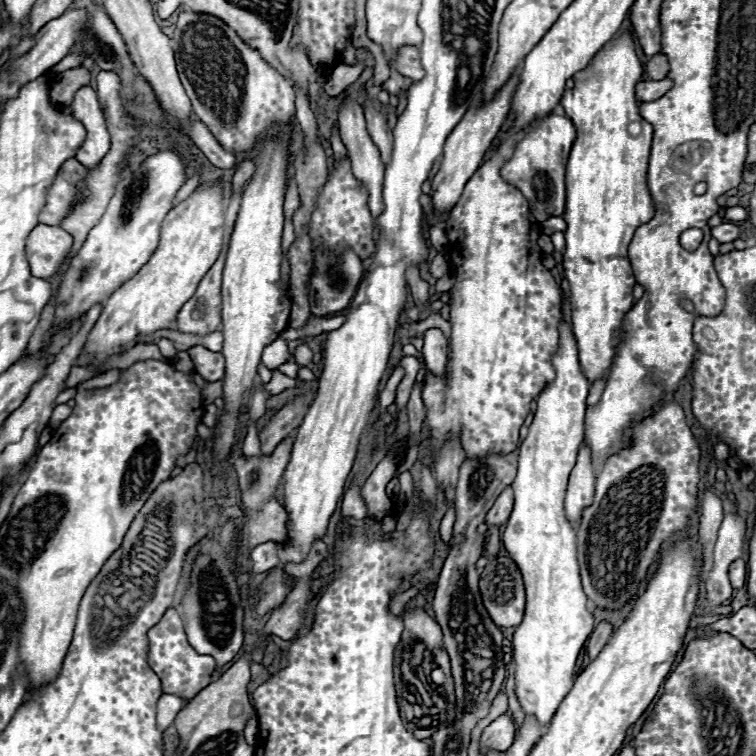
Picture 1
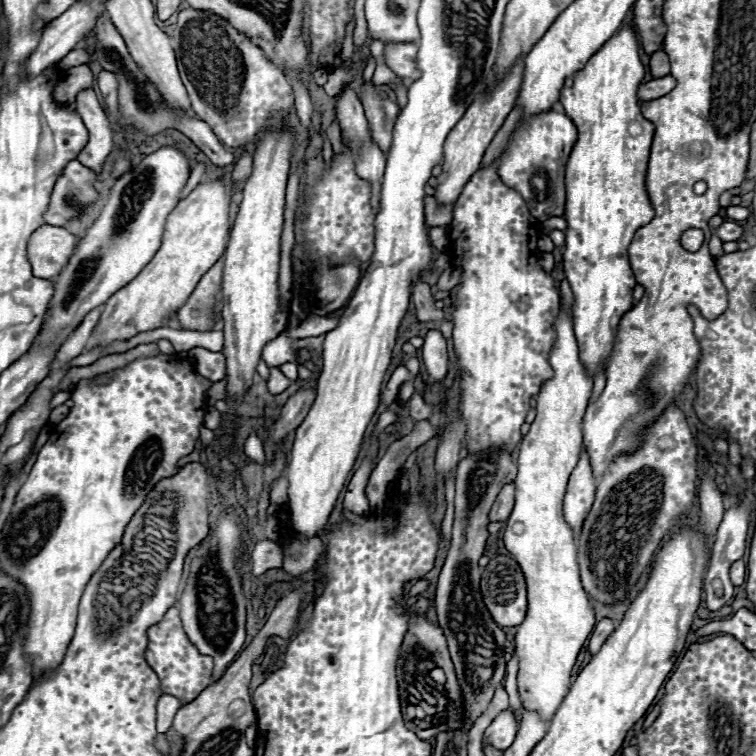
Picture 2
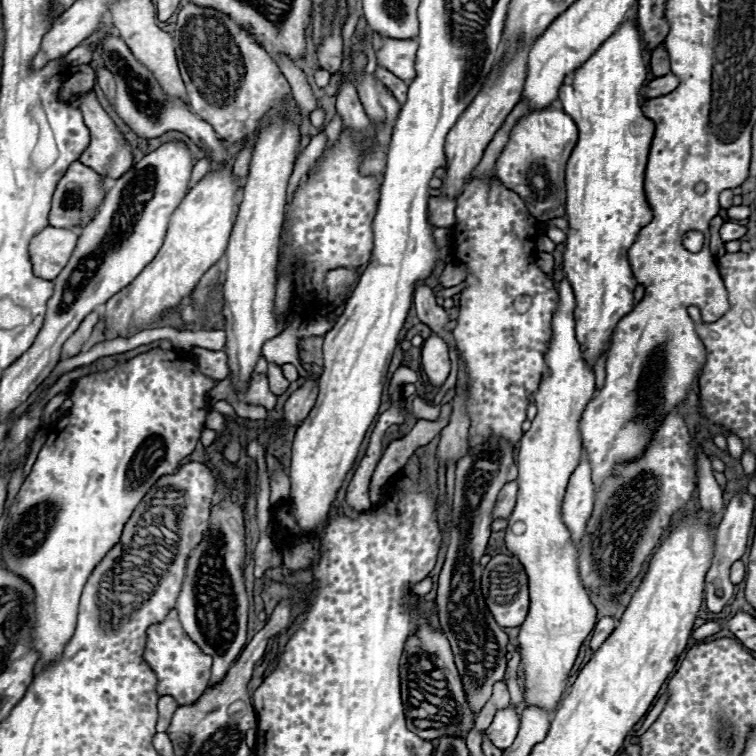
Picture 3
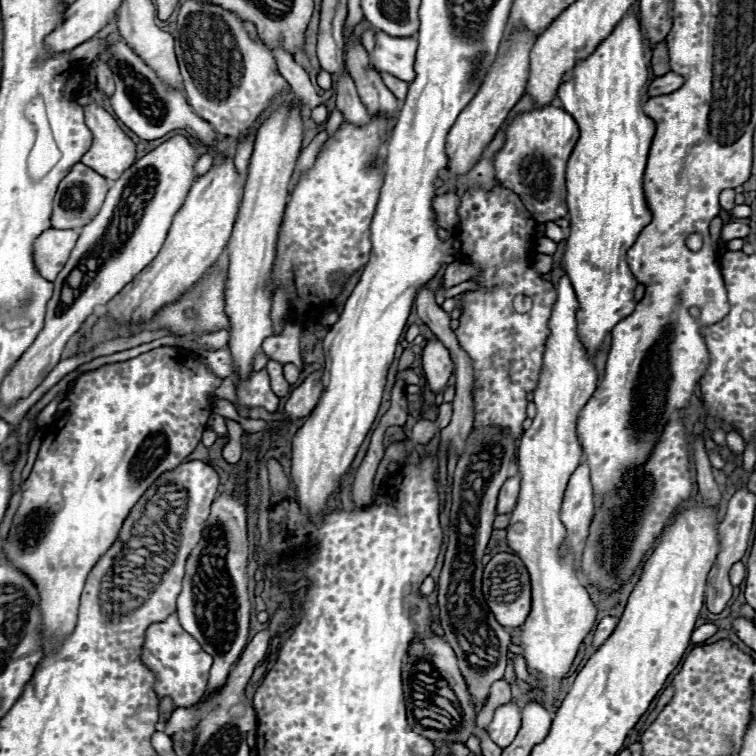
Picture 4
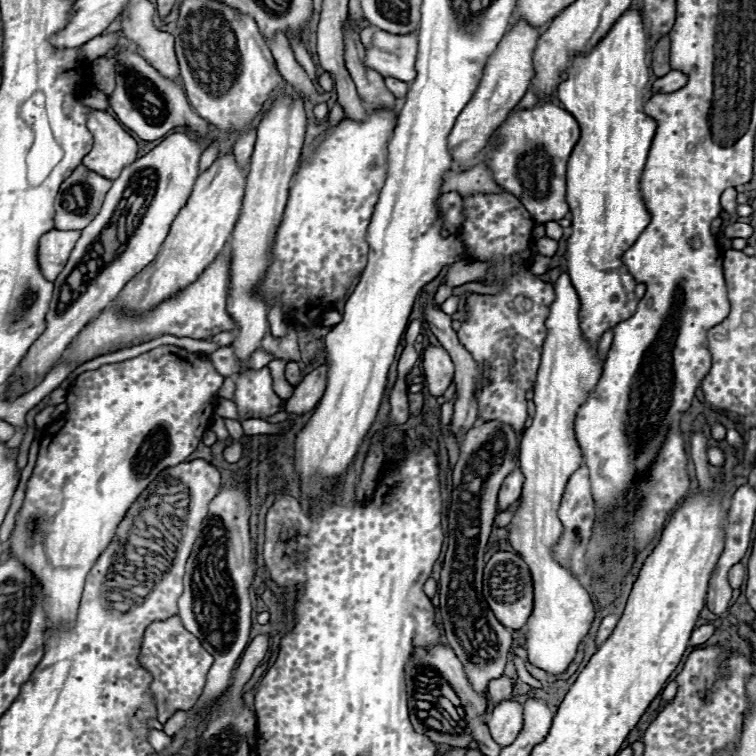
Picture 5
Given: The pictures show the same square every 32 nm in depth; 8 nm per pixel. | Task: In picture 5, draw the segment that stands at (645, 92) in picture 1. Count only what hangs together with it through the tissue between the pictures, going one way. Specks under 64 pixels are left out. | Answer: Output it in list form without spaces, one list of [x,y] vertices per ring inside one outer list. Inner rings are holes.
[[[670,70],[666,76],[658,78],[652,84],[652,94],[666,94],[666,92],[676,92],[686,84],[686,74],[678,72],[678,70]]]

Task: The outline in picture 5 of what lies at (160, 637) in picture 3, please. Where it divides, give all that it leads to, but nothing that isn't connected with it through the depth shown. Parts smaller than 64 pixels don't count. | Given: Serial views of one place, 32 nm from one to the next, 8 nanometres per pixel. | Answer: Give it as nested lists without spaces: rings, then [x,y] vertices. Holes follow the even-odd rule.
[[[170,616],[162,622],[152,622],[142,640],[140,650],[140,664],[154,676],[154,682],[150,684],[150,690],[156,698],[158,708],[158,722],[166,722],[176,710],[190,710],[196,700],[200,698],[200,692],[206,684],[208,668],[212,666],[214,658],[202,648],[202,644],[192,636],[180,622],[178,616]]]

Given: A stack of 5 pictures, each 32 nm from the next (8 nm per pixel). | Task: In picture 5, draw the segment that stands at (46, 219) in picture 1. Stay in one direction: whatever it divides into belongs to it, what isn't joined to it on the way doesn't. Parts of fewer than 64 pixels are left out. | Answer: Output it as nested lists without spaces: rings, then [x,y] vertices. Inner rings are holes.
[[[78,166],[62,184],[54,202],[54,228],[82,230],[100,212],[102,200],[110,188],[110,180]]]

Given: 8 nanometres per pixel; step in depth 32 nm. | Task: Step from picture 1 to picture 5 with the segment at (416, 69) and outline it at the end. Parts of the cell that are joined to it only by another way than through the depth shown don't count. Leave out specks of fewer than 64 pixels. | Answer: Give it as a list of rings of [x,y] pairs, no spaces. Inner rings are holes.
[[[378,30],[372,40],[372,48],[366,50],[366,66],[382,76],[392,76],[402,82],[416,78],[414,62],[418,52],[416,32],[396,36]]]

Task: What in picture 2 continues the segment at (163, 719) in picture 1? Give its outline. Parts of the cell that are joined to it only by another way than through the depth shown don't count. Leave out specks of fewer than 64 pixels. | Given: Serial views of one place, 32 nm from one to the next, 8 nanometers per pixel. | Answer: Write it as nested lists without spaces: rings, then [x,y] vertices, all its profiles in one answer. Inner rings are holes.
[[[170,694],[160,696],[160,700],[158,700],[158,732],[166,732],[172,726],[172,720],[182,706],[184,704],[176,696],[170,696]]]

